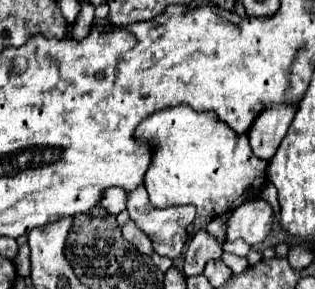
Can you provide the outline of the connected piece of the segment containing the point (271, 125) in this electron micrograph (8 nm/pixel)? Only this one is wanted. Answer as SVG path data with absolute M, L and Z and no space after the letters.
M270 105L256 117L252 129L248 131L250 145L256 157L270 161L282 143L282 137L286 135L292 119L294 119L296 107L294 105Z

